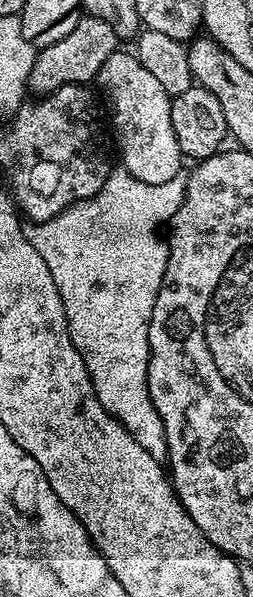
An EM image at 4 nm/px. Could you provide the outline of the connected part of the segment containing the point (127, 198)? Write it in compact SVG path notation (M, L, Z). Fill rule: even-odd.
M116 167L109 172L106 183L102 183L102 187L93 197L85 201L76 201L69 209L63 209L54 219L29 224L26 229L34 251L38 251L38 255L42 255L46 267L50 267L50 275L54 275L54 283L62 295L62 303L66 311L68 334L78 351L78 355L82 355L82 359L86 363L86 371L92 377L92 386L98 395L98 403L102 403L102 407L106 407L108 414L114 419L118 419L118 423L122 423L122 427L126 427L126 431L130 431L130 435L134 435L134 439L141 445L142 451L150 451L150 455L154 455L154 459L161 463L168 460L168 444L166 443L164 424L150 399L150 391L148 390L148 360L150 359L148 336L150 335L150 319L154 315L154 303L158 299L158 291L162 287L168 266L168 242L162 233L160 237L160 224L163 221L164 224L171 222L172 217L178 211L184 198L185 184L183 176L170 179L170 183L158 183L157 185L142 183L138 179L134 179L134 175L130 175L124 168Z

